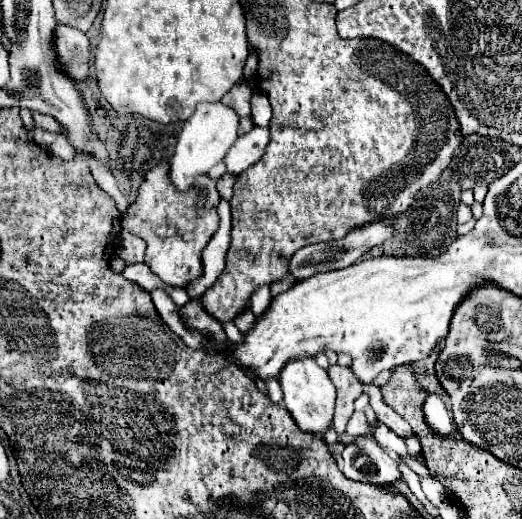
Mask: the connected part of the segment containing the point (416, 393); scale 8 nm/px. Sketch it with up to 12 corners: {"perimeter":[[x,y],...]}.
{"perimeter":[[400,365],[382,397],[410,423],[424,449],[468,449],[424,423],[424,393],[412,365]]}

